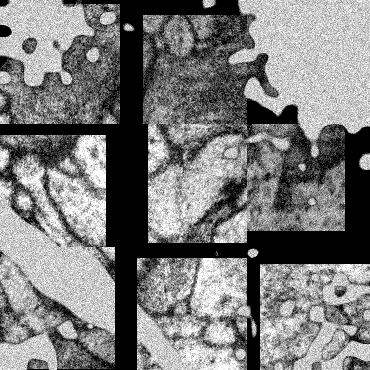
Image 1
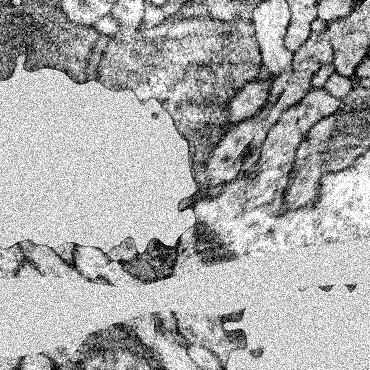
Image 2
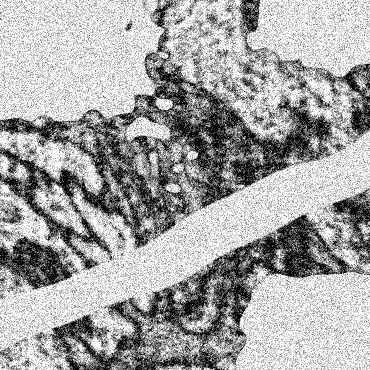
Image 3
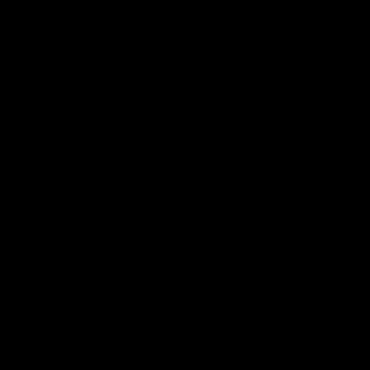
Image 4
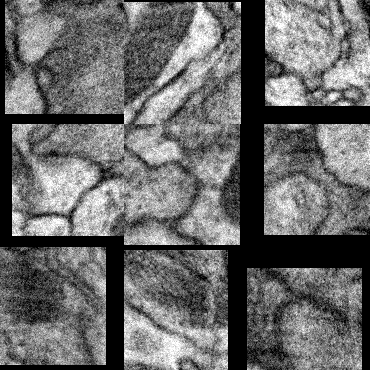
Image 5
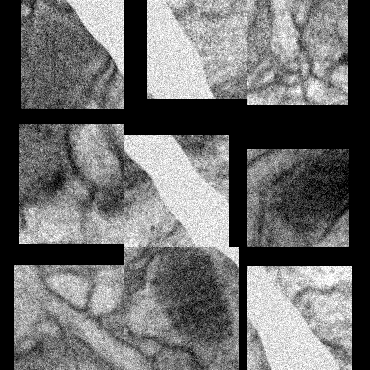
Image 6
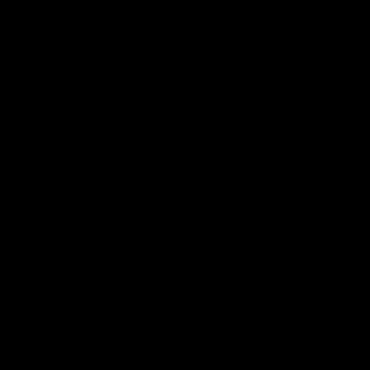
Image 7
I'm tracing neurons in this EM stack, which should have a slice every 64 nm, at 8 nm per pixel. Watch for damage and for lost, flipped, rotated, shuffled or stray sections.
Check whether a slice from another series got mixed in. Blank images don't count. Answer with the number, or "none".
3

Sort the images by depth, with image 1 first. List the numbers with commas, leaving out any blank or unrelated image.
1, 2, 6, 5

